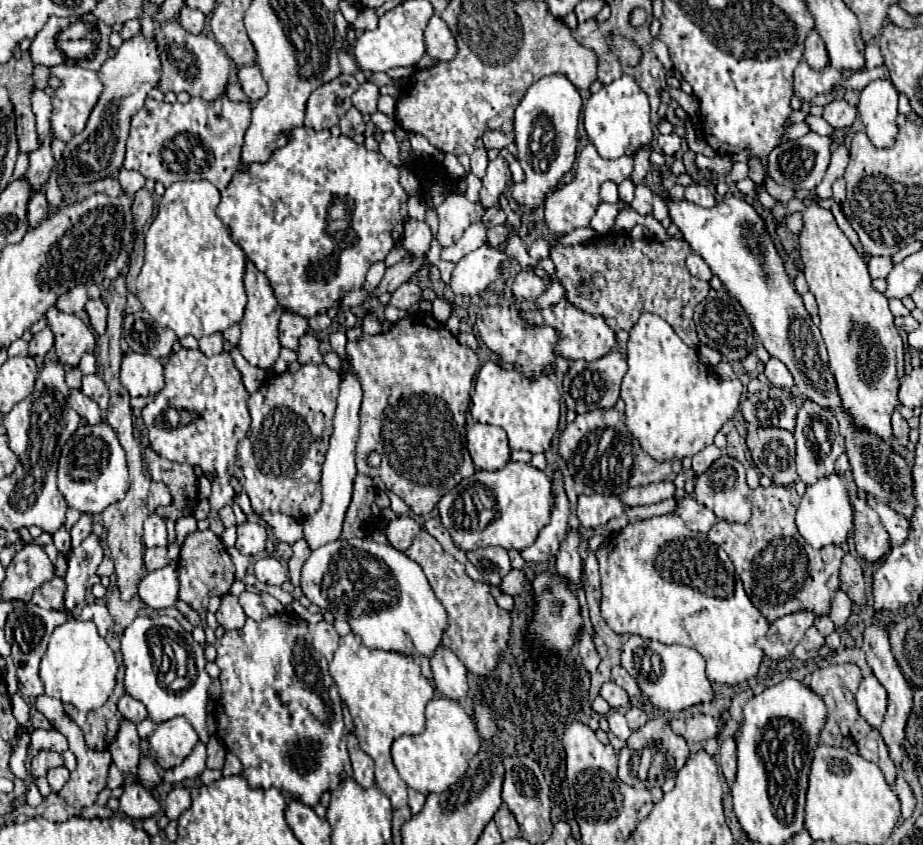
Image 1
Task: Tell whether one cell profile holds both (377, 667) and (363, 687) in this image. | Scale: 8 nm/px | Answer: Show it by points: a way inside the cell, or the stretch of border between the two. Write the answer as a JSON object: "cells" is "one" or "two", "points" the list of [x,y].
{"cells":"one","points":[[361,672]]}

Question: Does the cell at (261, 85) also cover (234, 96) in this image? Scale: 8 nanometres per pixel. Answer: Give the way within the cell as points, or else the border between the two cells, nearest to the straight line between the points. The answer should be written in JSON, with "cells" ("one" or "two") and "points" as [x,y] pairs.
{"cells":"two","points":[[237,68],[236,73],[239,79],[239,84],[241,85],[243,92],[245,92],[245,94],[247,95],[247,98],[250,100],[250,103]]}

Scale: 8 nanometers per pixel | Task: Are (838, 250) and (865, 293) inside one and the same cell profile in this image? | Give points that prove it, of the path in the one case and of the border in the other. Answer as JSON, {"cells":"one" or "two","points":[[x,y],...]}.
{"cells":"one","points":[[853,272]]}

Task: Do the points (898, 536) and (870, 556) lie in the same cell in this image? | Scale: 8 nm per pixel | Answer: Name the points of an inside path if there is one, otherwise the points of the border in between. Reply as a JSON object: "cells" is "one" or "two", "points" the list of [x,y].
{"cells":"two","points":[[866,497],[867,502],[877,512],[885,530],[889,533],[891,548]]}

